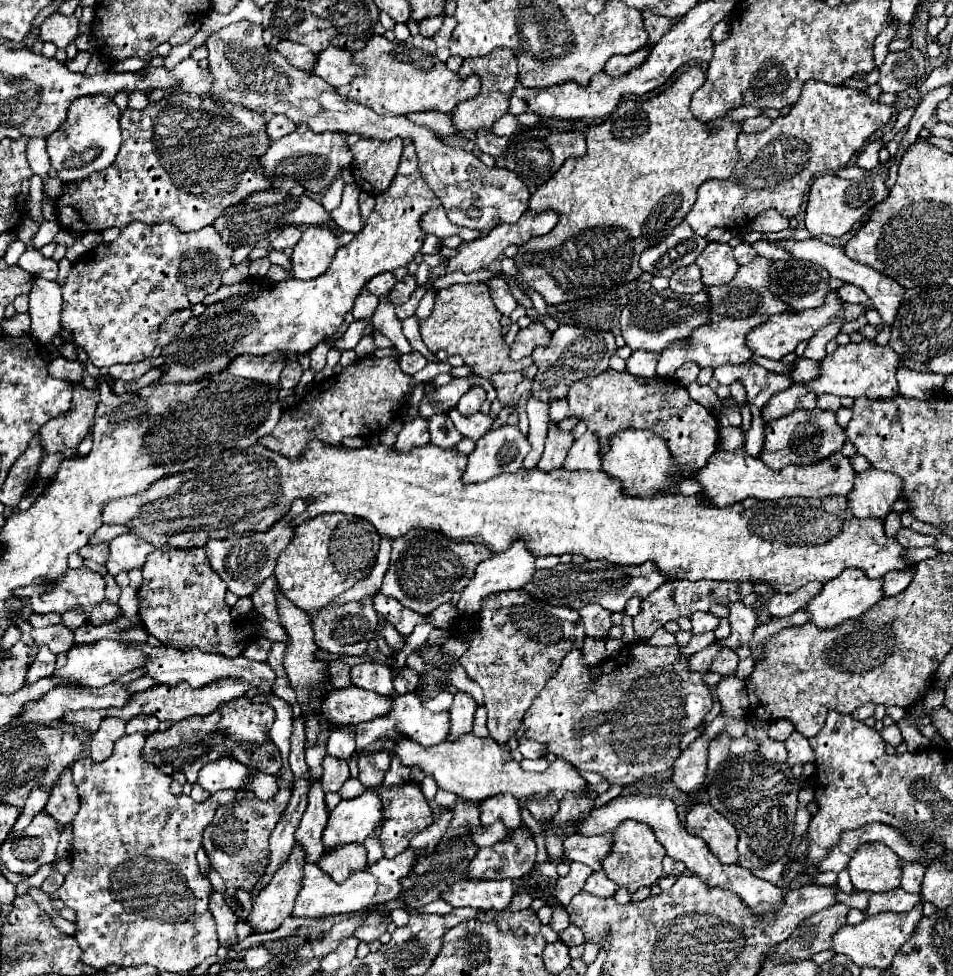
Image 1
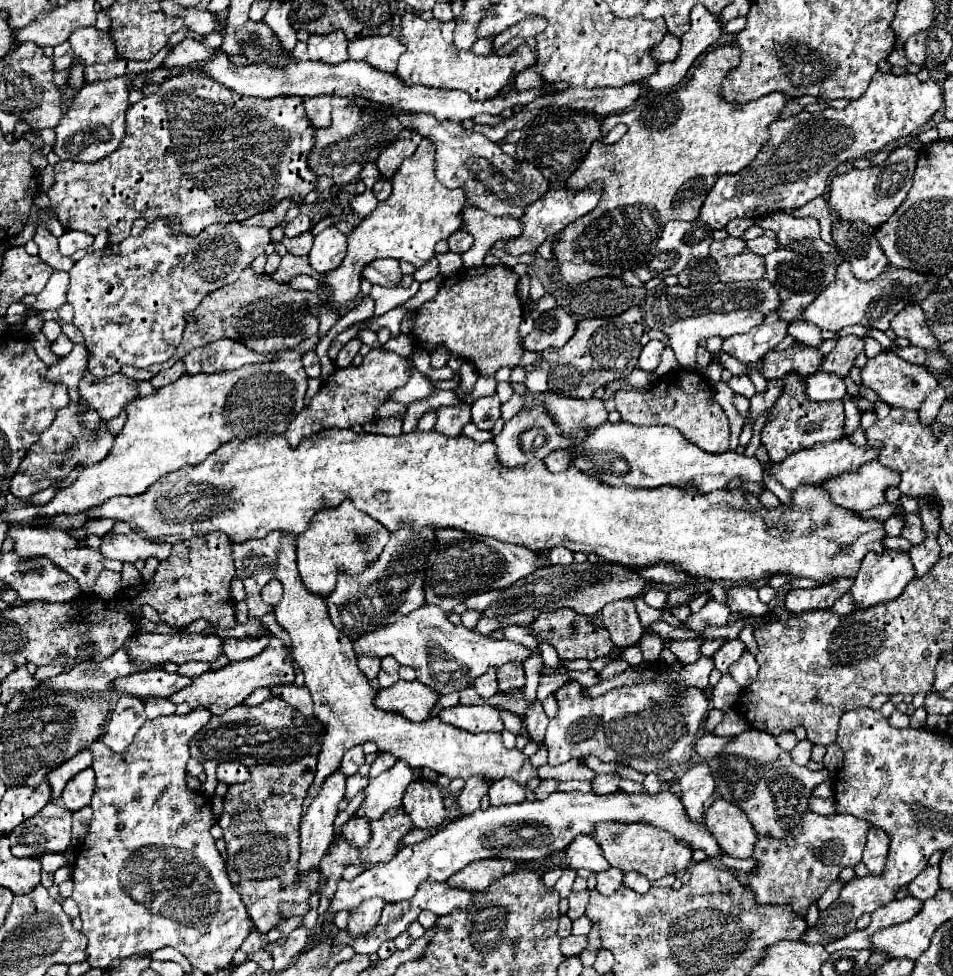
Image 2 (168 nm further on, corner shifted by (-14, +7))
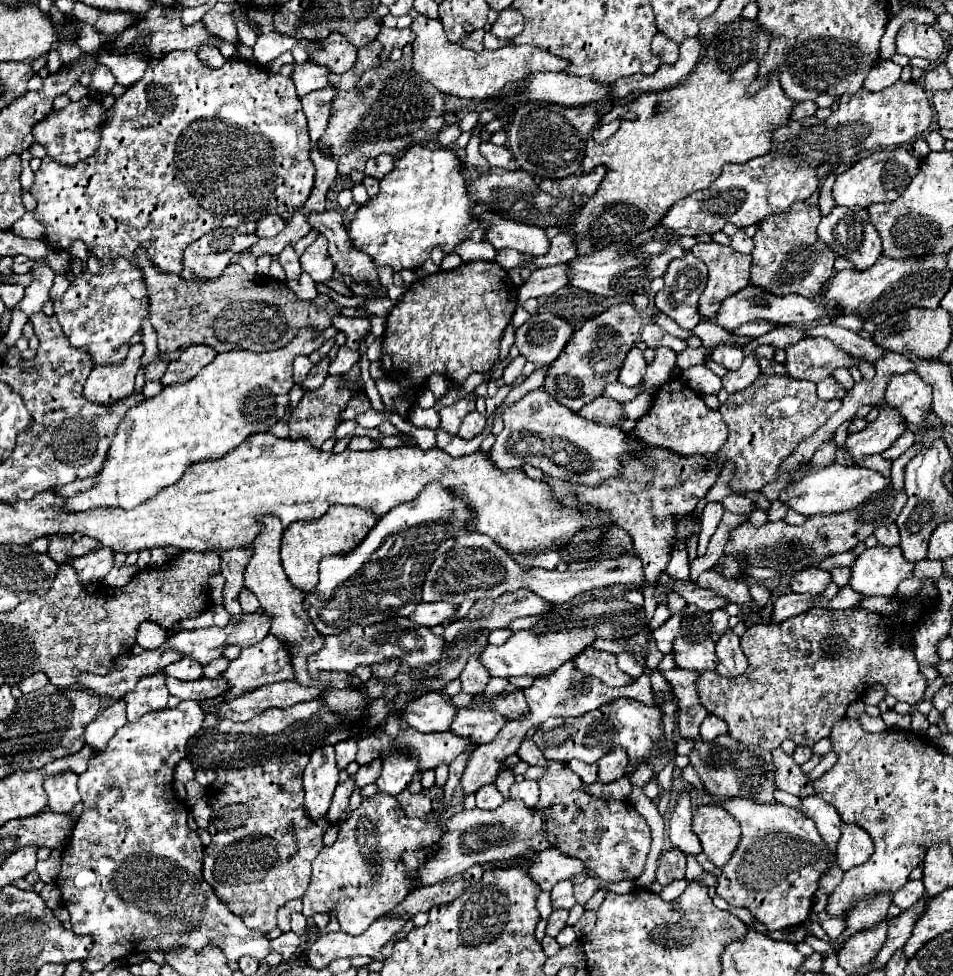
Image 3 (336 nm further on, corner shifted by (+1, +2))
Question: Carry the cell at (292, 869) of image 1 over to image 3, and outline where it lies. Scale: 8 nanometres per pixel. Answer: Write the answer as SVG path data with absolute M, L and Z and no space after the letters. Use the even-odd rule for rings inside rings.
M322 746L310 754L310 762L304 770L304 810L312 822L326 816L336 784L338 770L334 748Z

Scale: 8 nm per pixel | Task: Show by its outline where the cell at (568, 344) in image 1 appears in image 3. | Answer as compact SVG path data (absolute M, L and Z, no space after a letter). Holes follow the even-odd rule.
M622 302L610 306L604 314L588 320L582 328L578 328L572 334L568 346L548 368L544 388L548 388L548 392L556 396L562 406L568 406L572 412L578 412L584 404L602 396L606 384L618 380L620 366L628 350L636 344L640 336L640 328L642 328L642 320L632 304Z

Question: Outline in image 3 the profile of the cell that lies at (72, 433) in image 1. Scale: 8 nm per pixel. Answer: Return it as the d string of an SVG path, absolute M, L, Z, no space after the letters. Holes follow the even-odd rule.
M134 344L126 356L126 362L110 368L94 368L92 376L84 384L84 398L96 404L110 406L134 392L134 378L140 366L140 356L144 352L142 344Z

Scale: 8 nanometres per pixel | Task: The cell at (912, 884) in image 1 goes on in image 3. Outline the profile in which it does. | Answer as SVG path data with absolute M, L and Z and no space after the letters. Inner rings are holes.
M908 880L892 898L892 902L900 908L900 910L908 910L912 908L922 896L924 896L924 884L922 880Z

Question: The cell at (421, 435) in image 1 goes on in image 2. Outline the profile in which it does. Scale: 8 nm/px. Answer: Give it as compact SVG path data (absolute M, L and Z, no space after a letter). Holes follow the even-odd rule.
M463 403L463 405L453 405L453 407L441 407L437 409L437 423L435 423L435 431L449 435L449 437L457 437L461 435L463 427L471 421L471 405Z

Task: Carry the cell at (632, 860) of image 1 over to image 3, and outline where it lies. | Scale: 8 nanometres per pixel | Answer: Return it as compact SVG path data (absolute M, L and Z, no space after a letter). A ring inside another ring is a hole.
M530 736L520 744L518 758L532 766L548 766L548 772L538 782L540 802L536 804L536 810L542 810L548 816L548 842L554 848L580 858L592 874L606 882L634 880L644 872L652 838L646 820L630 802L608 802L588 796L582 788L582 780L566 764L544 760Z

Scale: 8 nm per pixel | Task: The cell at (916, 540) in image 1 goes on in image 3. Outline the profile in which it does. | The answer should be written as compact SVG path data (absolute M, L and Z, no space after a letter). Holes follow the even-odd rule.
M884 524L884 526L876 528L874 536L882 546L898 546L900 544L900 534L894 524Z

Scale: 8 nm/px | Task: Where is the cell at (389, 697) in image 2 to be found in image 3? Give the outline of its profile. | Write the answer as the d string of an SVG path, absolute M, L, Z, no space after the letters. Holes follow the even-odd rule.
M438 692L422 694L420 698L404 706L404 714L400 714L400 720L420 732L444 732L450 728L456 714L456 708L450 706L448 700L448 696L442 696Z

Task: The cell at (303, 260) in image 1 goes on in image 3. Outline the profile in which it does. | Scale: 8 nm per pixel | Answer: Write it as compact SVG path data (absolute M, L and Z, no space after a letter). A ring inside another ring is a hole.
M318 236L306 250L304 254L300 256L300 264L302 264L302 270L306 274L310 274L310 278L314 282L328 282L332 278L332 272L334 272L334 264L328 256L328 242L324 236Z

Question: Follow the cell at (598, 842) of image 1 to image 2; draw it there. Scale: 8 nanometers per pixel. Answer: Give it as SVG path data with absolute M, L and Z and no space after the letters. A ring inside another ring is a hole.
M579 835L571 841L571 845L565 851L565 863L591 863L591 867L597 867L597 871L609 869L607 859L603 857L603 851L599 845L595 845L593 837Z

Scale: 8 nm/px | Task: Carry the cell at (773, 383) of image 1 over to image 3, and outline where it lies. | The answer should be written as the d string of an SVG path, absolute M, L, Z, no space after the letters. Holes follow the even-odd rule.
M804 338L786 348L786 370L792 378L820 382L836 368L856 366L860 360L836 348L828 338Z

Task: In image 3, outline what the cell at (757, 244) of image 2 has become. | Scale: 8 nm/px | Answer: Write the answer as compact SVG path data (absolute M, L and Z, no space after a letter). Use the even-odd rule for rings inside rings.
M738 230L738 232L732 236L732 248L734 248L736 252L740 252L740 254L752 254L754 242L752 242L752 238L748 238L748 236L744 234L744 230Z

